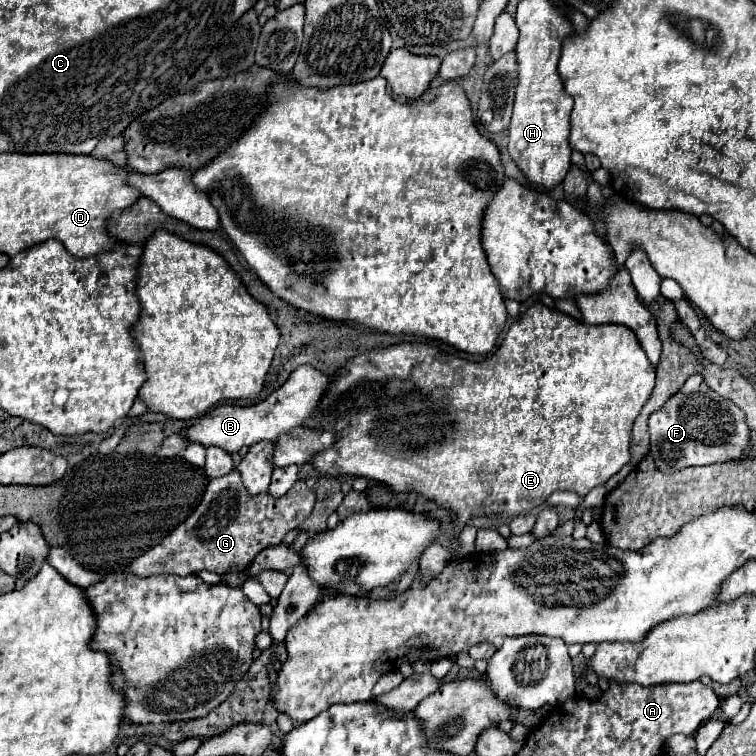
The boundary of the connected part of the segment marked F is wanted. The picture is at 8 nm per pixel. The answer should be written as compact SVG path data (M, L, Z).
M699 374L689 376L681 390L673 394L661 410L649 416L649 434L655 464L667 474L689 466L743 460L753 442L743 410L727 398L721 398L715 390L709 390Z

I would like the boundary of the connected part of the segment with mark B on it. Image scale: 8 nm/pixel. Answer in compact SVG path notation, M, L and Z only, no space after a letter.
M303 364L295 368L289 380L263 402L251 406L229 406L229 404L217 406L215 410L199 418L195 426L187 428L185 436L191 442L199 442L203 446L219 446L229 454L235 454L241 446L251 446L261 440L277 442L283 434L289 434L293 428L303 426L313 416L333 380L335 376L321 372L311 364Z

